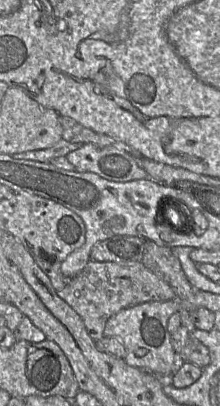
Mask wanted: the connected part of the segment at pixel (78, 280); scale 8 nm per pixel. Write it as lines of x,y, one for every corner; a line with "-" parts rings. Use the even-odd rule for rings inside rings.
91,259
76,276
65,279
64,286
58,289
58,295
81,316
94,341
104,337
107,320
120,310
140,303
176,298
173,288
142,262
116,263

